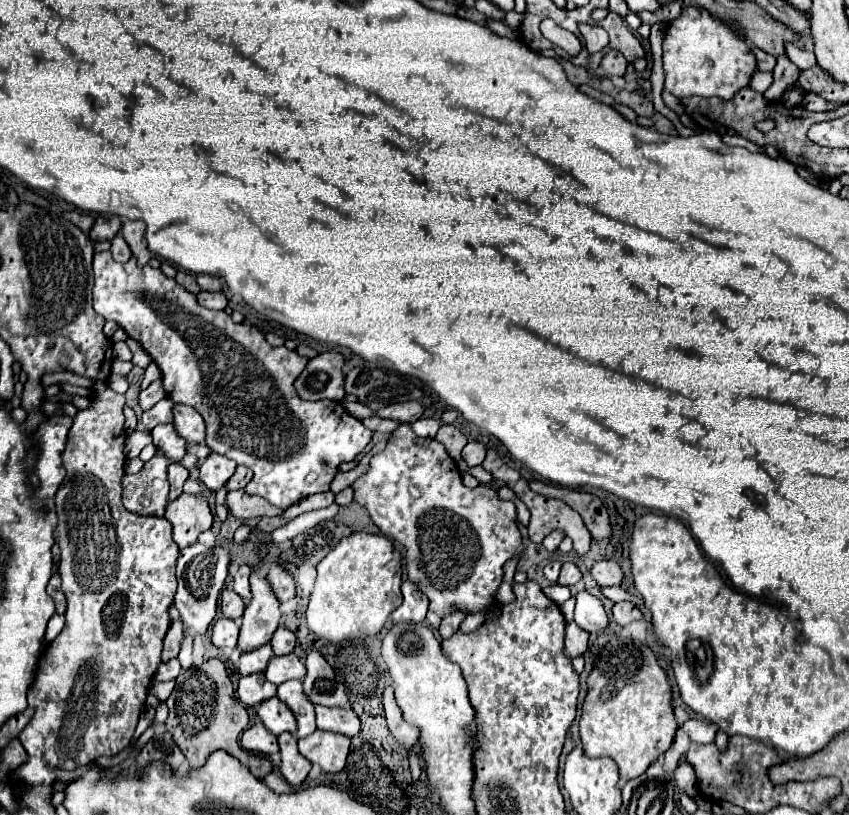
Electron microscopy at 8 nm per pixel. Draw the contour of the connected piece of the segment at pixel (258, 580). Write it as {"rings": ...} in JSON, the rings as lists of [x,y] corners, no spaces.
{"rings":[[[253,569],[251,573],[251,593],[253,599],[243,613],[243,623],[237,643],[239,653],[249,653],[269,643],[275,629],[281,625],[279,599],[275,597],[267,577],[259,575],[259,569]]]}

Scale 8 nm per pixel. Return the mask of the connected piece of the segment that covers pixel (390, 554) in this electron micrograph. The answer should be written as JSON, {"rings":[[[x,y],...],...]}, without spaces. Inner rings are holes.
{"rings":[[[351,533],[343,537],[317,565],[315,589],[307,605],[309,629],[327,641],[341,643],[377,635],[389,615],[395,623],[425,621],[429,607],[427,595],[409,579],[401,585],[401,575],[401,555],[385,535]],[[401,593],[403,603],[399,605]]]}

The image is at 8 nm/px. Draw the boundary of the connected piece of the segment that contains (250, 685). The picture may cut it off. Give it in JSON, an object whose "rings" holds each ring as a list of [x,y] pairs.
{"rings":[[[255,673],[255,675],[247,675],[247,677],[241,677],[239,679],[239,699],[249,705],[249,707],[255,707],[271,697],[277,695],[277,687],[271,685],[263,673]]]}

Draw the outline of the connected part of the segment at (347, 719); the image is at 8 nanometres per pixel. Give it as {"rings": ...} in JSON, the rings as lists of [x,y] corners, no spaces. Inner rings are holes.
{"rings":[[[315,705],[315,713],[317,713],[317,729],[321,731],[341,733],[347,737],[359,733],[359,717],[349,707],[335,709],[335,707]]]}

